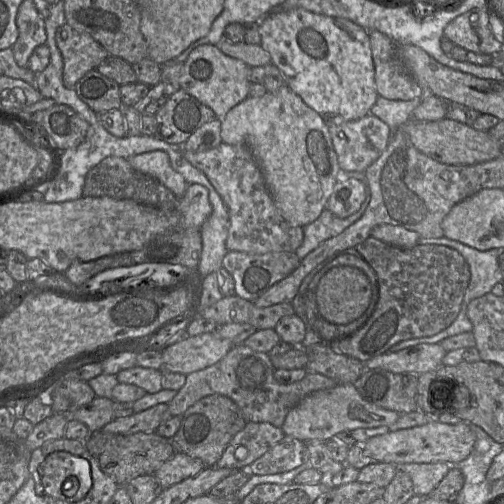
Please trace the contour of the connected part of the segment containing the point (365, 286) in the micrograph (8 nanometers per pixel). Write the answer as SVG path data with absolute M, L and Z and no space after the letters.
M336 266L329 269L316 288L316 303L323 319L346 325L366 312L372 298L372 286L367 275L353 266Z

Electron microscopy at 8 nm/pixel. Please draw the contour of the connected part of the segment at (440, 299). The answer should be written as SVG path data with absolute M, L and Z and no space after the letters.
M371 236L355 248L377 275L379 299L373 314L359 330L348 337L327 342L335 352L366 362L388 352L393 345L401 341L433 336L449 327L457 318L470 282L470 268L456 249L430 244L419 244L410 249L403 249Z

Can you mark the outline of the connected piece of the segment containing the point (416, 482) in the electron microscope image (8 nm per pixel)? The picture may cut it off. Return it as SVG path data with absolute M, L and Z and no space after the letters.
M445 462L407 463L396 467L410 476L414 495L426 497L447 474L450 464Z

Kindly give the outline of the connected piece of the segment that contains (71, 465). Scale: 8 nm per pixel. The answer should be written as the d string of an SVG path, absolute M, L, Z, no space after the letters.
M65 451L49 454L38 470L44 493L56 500L81 501L92 487L89 461Z

